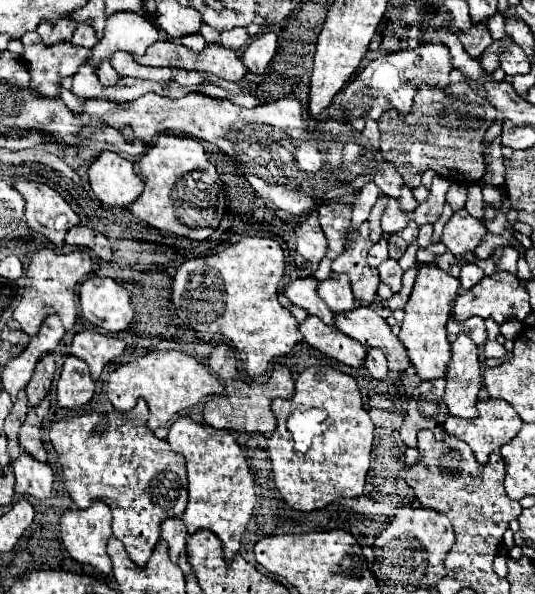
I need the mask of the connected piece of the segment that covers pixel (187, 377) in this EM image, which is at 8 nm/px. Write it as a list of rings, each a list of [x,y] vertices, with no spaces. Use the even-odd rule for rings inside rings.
[[[175,350],[149,351],[146,356],[136,358],[134,362],[118,366],[108,376],[108,400],[118,412],[132,410],[136,400],[144,398],[150,408],[150,416],[156,418],[160,424],[170,422],[174,414],[194,406],[204,396],[212,394],[224,394],[224,386],[220,384],[220,380],[196,358]]]

